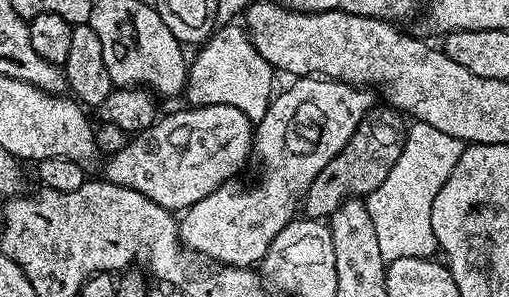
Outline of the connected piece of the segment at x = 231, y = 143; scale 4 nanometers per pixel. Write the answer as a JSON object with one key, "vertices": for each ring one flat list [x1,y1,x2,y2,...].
{"vertices":[[230,105,187,106,185,110,174,111,166,116,163,114,155,118,151,127,127,138,117,153,105,160,106,182,115,183,124,189,136,189,136,193,160,205,164,210,181,213,196,205,196,201,204,201,208,193,220,189,225,183,237,180,238,174,245,169,246,162,252,159,255,124,248,117,244,117,240,109,232,109]]}

